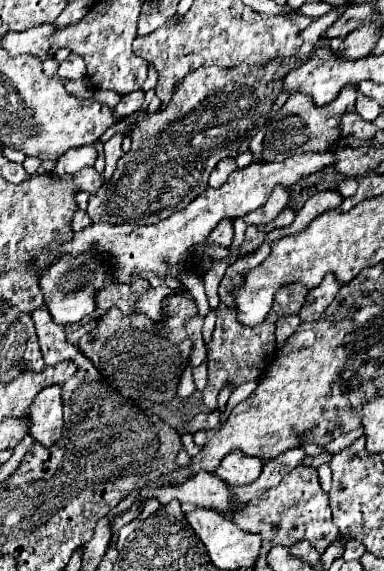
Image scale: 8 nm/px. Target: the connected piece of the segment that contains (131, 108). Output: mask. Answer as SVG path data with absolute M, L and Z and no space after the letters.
M137 90L137 92L125 94L125 96L121 98L121 102L113 108L113 116L115 116L117 120L131 116L135 110L139 110L139 108L141 108L143 96L145 96L145 94L143 94L143 90Z

